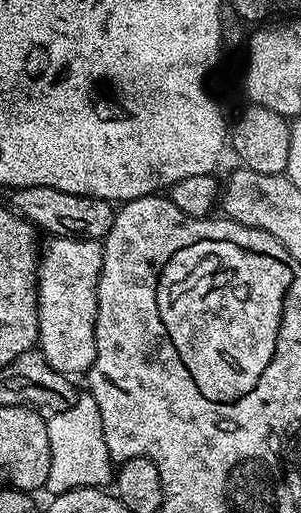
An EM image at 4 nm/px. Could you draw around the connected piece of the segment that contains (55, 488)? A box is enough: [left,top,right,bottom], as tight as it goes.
[45,394,113,493]

